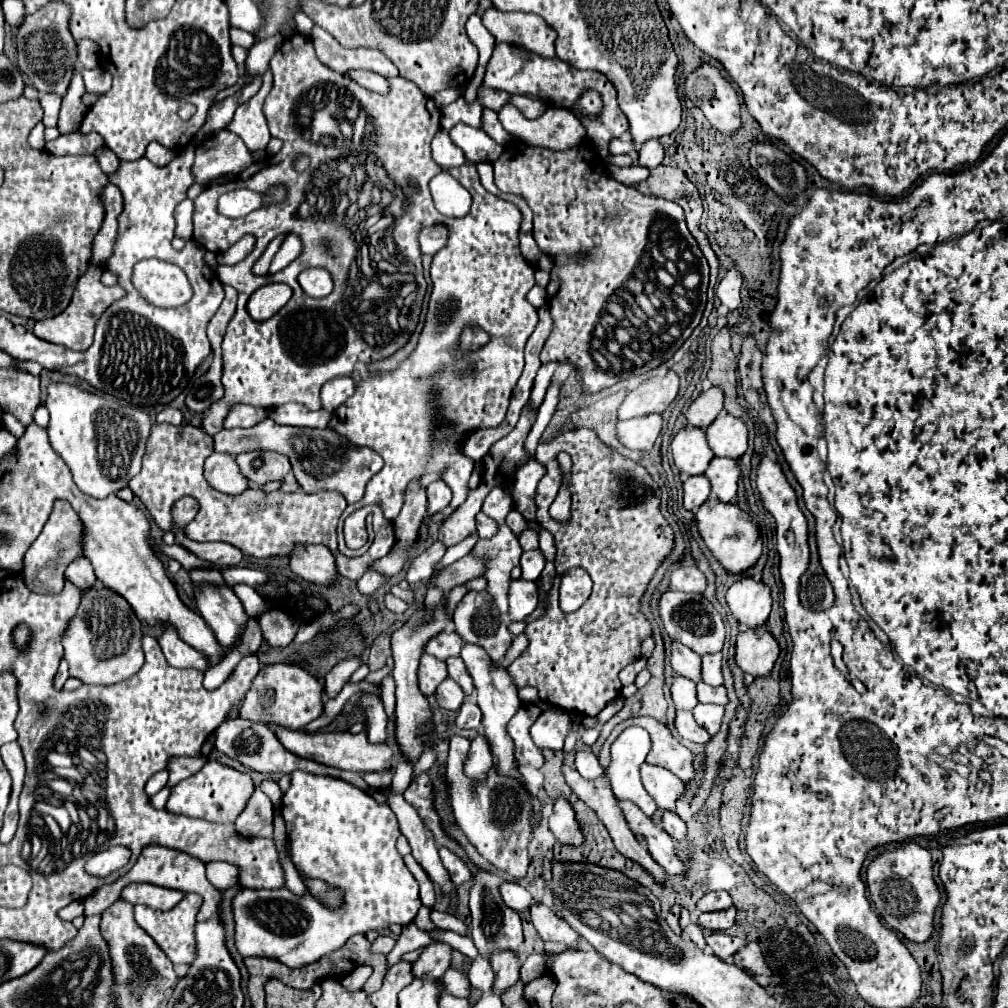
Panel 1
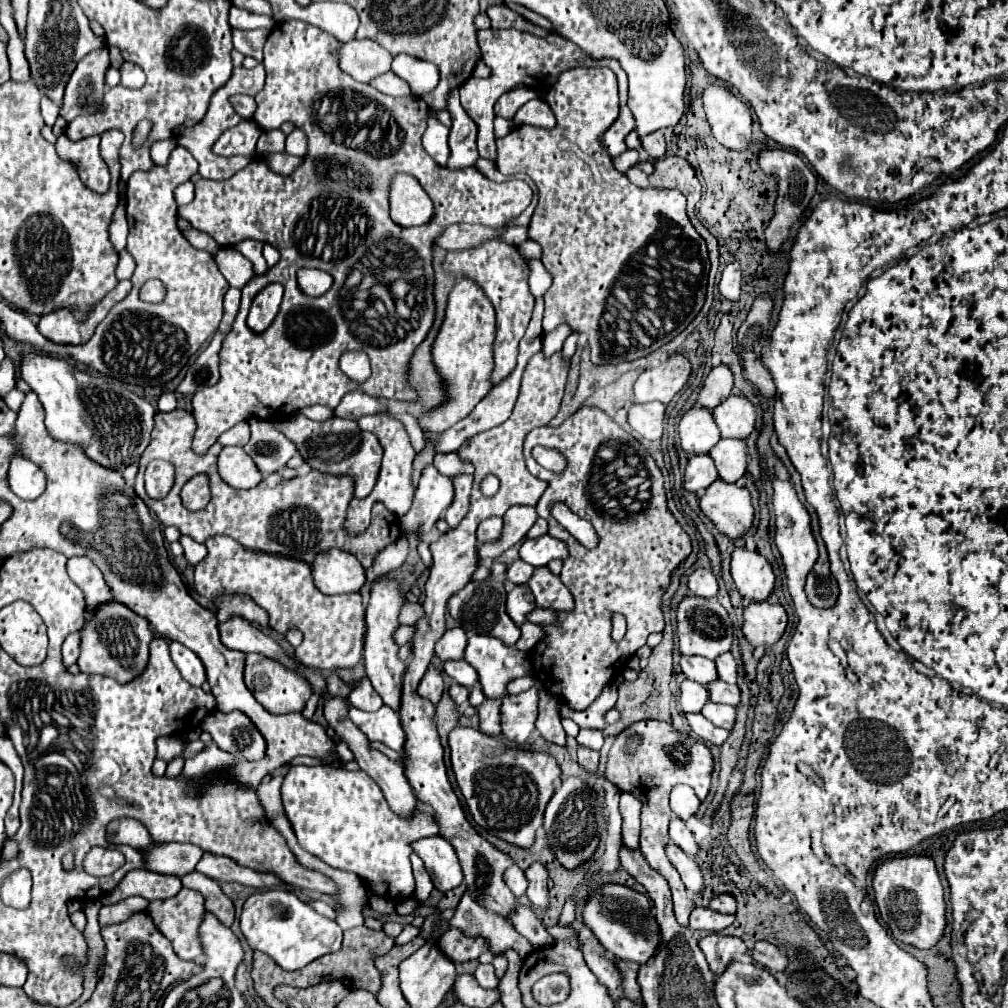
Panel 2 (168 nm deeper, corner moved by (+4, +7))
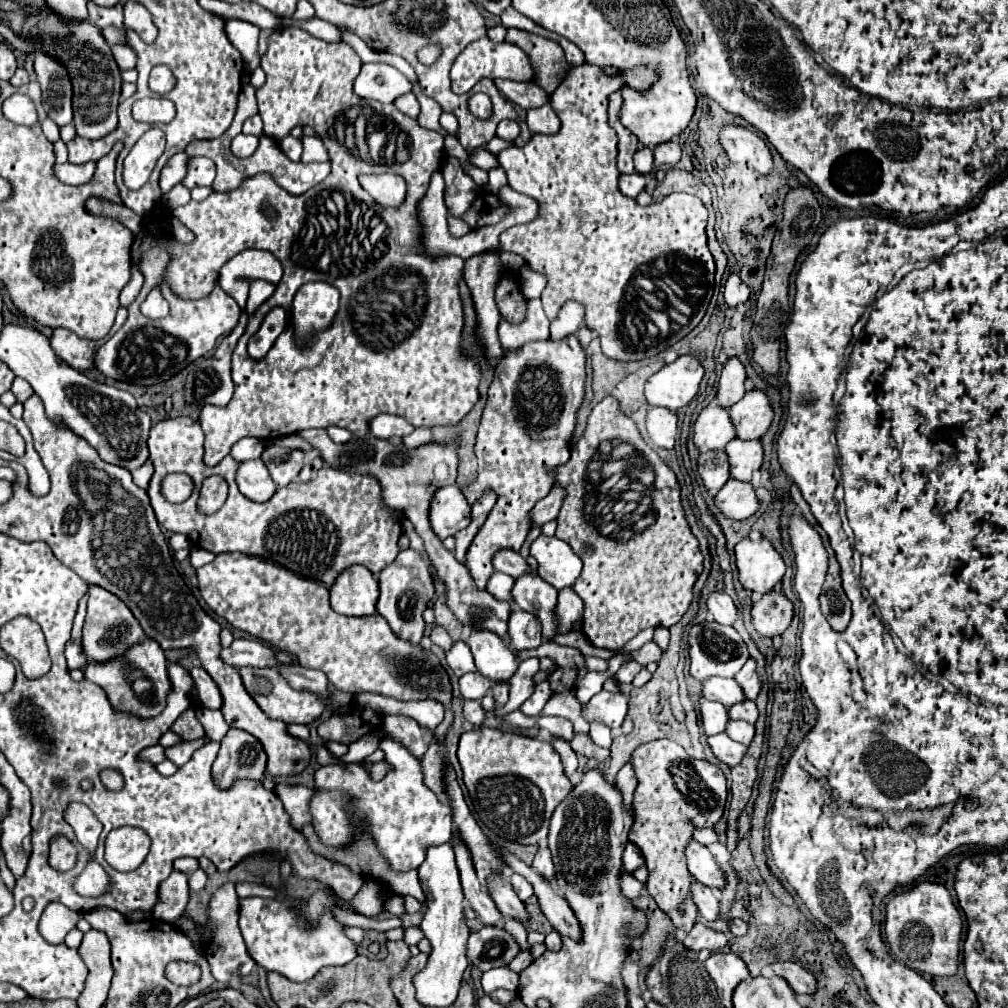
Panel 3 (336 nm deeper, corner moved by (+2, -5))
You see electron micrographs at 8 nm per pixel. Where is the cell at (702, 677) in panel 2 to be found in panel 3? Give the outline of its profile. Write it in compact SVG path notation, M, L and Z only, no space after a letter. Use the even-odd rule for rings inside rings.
M706 678L702 680L702 696L706 700L722 702L724 706L732 706L734 702L742 702L744 694L738 690L734 678Z

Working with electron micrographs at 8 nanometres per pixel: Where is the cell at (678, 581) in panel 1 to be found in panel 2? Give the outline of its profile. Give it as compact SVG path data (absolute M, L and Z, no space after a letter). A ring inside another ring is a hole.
M694 570L688 578L688 588L692 594L702 598L716 598L718 596L718 580L714 578L712 570Z

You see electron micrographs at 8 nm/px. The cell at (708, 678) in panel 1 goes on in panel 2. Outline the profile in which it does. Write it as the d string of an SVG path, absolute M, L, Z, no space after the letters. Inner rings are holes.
M728 652L728 654L722 654L718 660L716 660L716 668L718 668L718 676L720 680L728 682L728 684L736 684L738 680L738 670L736 670L736 660L734 656Z

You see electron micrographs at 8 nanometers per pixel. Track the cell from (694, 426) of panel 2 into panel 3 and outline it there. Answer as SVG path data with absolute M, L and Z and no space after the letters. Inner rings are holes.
M710 402L694 422L694 446L698 452L724 450L724 446L734 438L734 428L728 410Z

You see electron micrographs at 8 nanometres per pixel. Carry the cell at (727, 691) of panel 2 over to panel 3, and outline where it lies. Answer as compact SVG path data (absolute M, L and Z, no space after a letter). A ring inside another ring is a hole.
M744 700L744 702L738 702L738 704L730 706L728 716L732 720L744 720L744 722L754 724L756 718L758 718L758 710L756 710L756 704L752 700Z

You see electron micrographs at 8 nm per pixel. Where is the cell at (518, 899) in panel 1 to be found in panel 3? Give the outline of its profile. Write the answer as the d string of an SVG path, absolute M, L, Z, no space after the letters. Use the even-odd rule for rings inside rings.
M512 874L512 888L514 888L516 896L518 896L522 902L526 902L526 900L534 894L532 884L530 884L524 876L520 876L520 874Z

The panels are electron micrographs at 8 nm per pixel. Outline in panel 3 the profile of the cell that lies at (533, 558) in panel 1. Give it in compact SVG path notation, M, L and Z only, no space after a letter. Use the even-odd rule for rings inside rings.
M538 536L530 546L530 556L538 562L538 576L558 590L572 586L582 572L582 560L556 536Z

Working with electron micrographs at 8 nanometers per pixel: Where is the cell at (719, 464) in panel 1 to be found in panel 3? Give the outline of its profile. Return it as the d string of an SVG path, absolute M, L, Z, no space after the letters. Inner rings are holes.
M732 440L726 444L726 456L730 464L730 478L750 482L752 472L762 466L762 444L760 440Z

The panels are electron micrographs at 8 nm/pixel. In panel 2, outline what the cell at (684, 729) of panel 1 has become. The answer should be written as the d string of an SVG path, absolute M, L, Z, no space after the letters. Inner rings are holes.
M686 714L686 720L692 728L694 734L698 734L702 740L710 742L710 744L716 744L716 746L722 746L724 740L730 736L728 730L724 728L718 728L714 726L710 720L706 720L702 714Z

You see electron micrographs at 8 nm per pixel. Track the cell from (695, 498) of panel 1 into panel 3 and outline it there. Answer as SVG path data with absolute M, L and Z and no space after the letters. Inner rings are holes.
M716 450L716 452L706 452L700 454L698 458L698 474L702 478L704 488L708 490L710 496L716 496L716 492L728 482L728 466L726 466L726 454Z

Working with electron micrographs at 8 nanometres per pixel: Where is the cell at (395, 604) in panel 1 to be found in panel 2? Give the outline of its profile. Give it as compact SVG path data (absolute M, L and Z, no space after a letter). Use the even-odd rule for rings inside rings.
M408 602L408 604L404 604L404 608L400 612L400 622L402 624L416 624L422 616L424 616L424 608L420 604Z

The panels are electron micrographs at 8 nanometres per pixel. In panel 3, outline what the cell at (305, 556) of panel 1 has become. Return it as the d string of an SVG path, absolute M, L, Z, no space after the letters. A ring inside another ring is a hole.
M350 566L330 586L330 606L338 614L372 614L378 598L378 582L364 566Z

